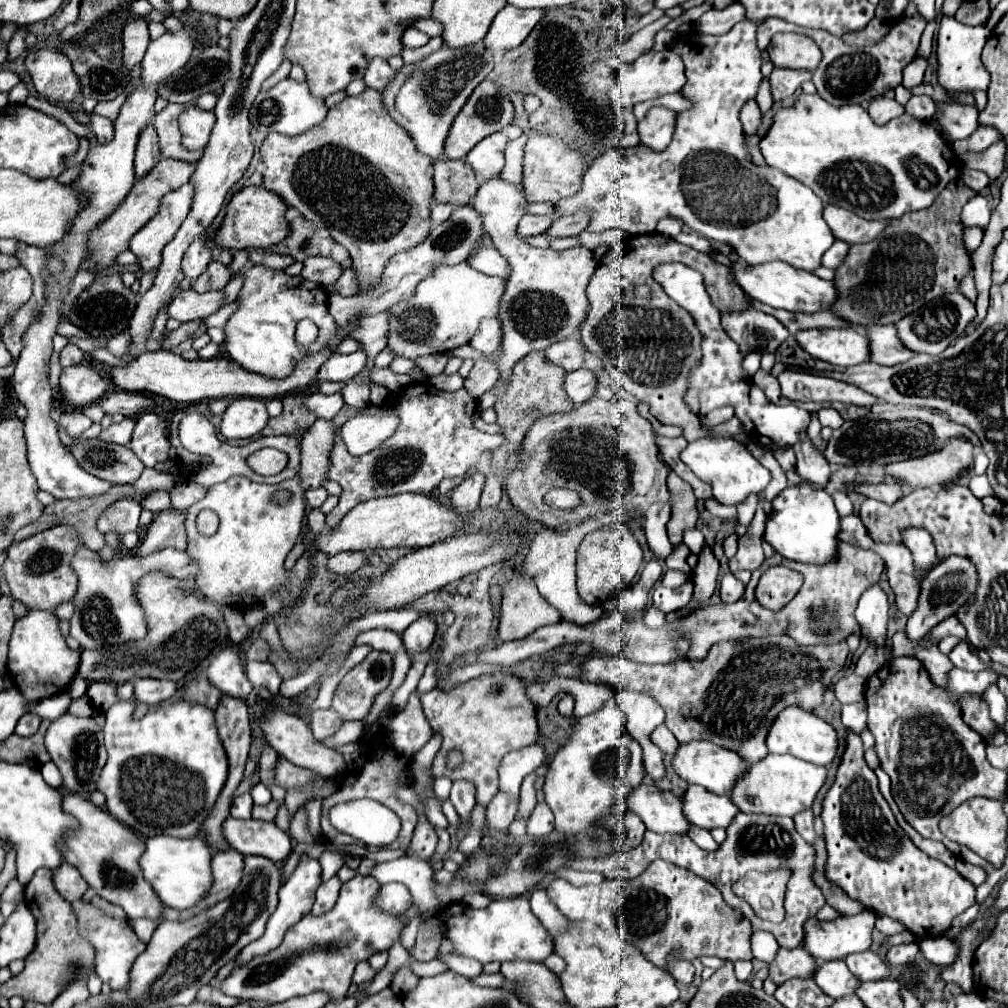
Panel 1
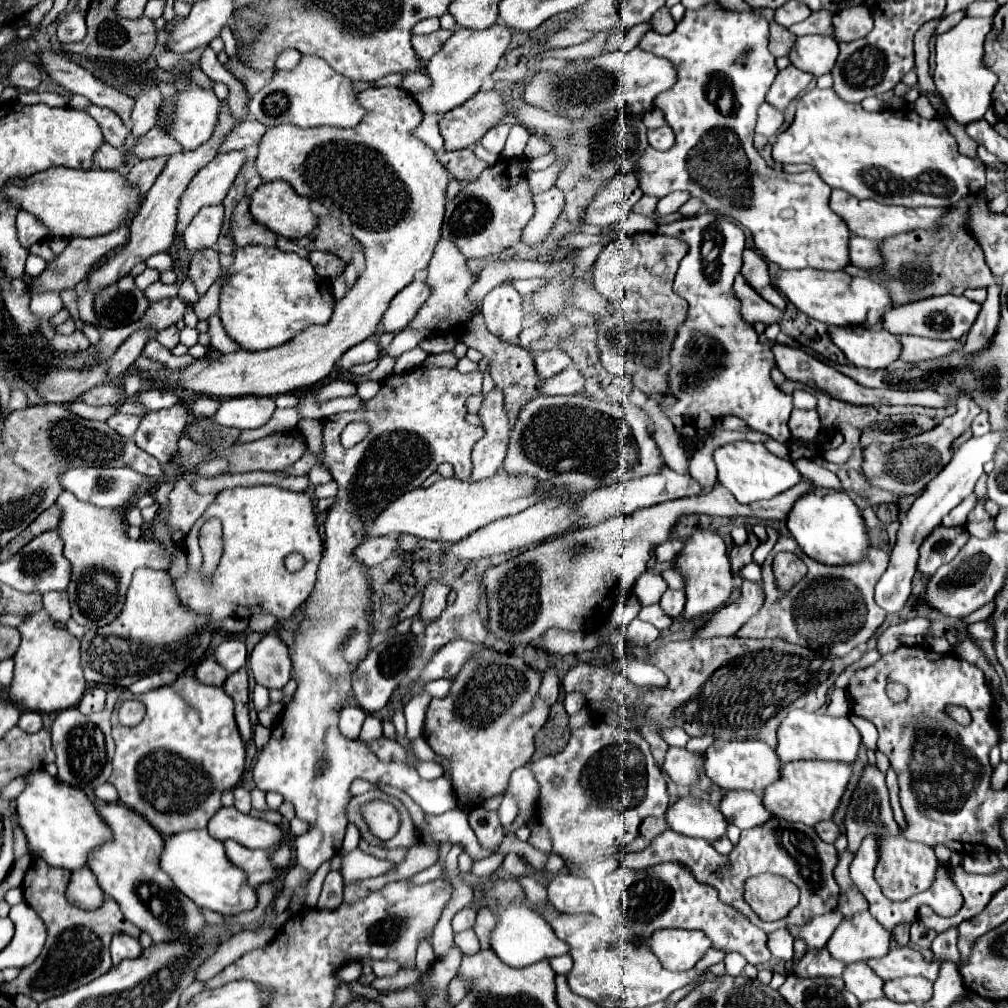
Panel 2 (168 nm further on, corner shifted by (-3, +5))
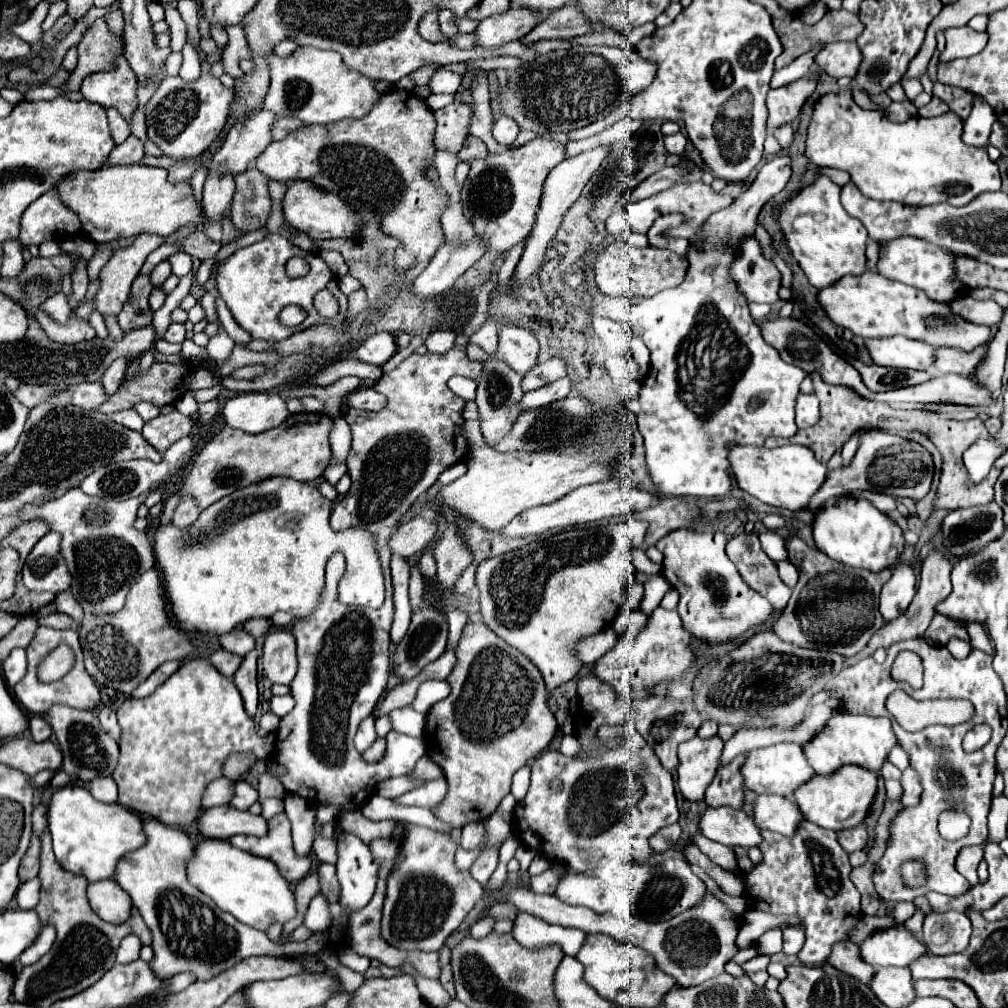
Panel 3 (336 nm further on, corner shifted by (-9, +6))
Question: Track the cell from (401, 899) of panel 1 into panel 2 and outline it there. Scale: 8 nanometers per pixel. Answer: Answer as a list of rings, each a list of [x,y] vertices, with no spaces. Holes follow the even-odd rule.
[[[433,864],[431,868],[425,868],[423,872],[415,874],[415,876],[411,878],[411,882],[413,882],[413,884],[423,884],[423,882],[431,882],[431,880],[437,880],[437,878],[439,878],[441,874],[443,874],[443,868],[441,868],[439,864]]]

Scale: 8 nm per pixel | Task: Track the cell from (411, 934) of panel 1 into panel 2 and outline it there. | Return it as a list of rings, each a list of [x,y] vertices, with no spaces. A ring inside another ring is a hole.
[[[423,940],[423,942],[419,944],[419,948],[417,948],[417,968],[419,968],[421,972],[427,972],[433,962],[435,962],[433,948],[431,948],[431,944],[429,944],[427,940]]]

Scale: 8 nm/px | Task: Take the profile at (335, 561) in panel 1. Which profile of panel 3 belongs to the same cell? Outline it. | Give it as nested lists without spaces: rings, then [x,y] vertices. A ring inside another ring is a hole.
[[[417,515],[407,523],[399,523],[395,535],[391,535],[391,551],[393,555],[403,555],[407,559],[419,553],[427,543],[431,543],[435,533],[437,521]]]

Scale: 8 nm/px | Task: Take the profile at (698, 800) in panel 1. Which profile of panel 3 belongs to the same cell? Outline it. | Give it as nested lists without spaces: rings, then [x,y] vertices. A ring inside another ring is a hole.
[[[759,795],[755,801],[755,823],[761,829],[793,837],[803,821],[803,813],[791,799],[779,799],[779,795]]]

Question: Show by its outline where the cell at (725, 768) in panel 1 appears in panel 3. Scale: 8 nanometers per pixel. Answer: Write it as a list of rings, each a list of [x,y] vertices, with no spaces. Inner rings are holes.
[[[779,743],[779,745],[771,745],[747,753],[747,763],[743,765],[741,773],[747,789],[759,795],[781,795],[787,799],[793,797],[795,789],[799,789],[803,783],[811,781],[817,775],[815,769],[807,763],[803,747],[795,743]]]

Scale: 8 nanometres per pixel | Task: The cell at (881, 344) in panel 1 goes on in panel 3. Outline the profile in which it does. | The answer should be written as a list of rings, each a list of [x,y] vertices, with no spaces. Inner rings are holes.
[[[977,347],[975,351],[959,351],[959,349],[939,349],[937,351],[937,361],[935,361],[935,371],[939,373],[959,373],[965,377],[973,377],[977,367],[983,363],[987,353],[987,347]]]

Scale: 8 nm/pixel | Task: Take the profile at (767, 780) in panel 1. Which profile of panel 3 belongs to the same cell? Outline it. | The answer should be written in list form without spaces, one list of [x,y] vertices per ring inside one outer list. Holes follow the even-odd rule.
[[[841,767],[835,775],[817,775],[811,783],[805,783],[799,791],[795,791],[795,803],[803,811],[805,819],[817,823],[825,829],[843,831],[851,827],[859,827],[871,811],[871,805],[877,795],[877,773],[867,771],[863,767]]]

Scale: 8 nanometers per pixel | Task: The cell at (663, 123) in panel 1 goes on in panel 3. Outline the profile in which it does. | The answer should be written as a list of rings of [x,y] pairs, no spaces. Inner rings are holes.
[[[677,133],[677,135],[671,135],[671,137],[665,137],[665,149],[669,153],[675,153],[675,155],[683,155],[685,153],[685,145],[687,145],[687,137],[683,133]]]

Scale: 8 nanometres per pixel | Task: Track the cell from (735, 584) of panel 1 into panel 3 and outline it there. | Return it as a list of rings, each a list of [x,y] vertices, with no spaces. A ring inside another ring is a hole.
[[[779,561],[777,567],[779,567],[779,575],[781,575],[781,579],[783,579],[789,587],[795,587],[797,577],[799,577],[797,567],[795,567],[791,561]]]

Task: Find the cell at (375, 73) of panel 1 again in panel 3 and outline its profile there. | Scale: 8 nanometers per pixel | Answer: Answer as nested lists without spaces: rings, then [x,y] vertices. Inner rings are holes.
[[[441,69],[433,75],[429,87],[433,93],[455,93],[461,85],[461,75],[453,73],[453,71],[447,71],[447,69]]]

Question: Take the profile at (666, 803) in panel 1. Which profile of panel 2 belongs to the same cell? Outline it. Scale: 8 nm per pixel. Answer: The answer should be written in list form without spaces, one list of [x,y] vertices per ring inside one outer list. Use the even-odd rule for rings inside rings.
[[[685,796],[669,804],[669,808],[665,810],[665,822],[677,834],[703,838],[707,842],[725,836],[729,826],[725,816],[721,816],[719,808],[693,796]]]

